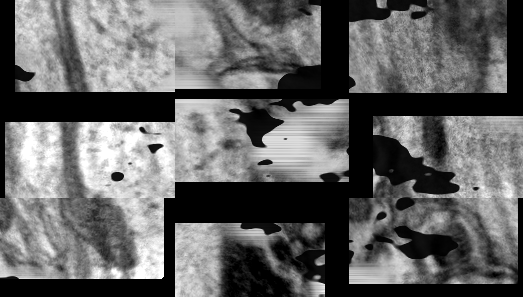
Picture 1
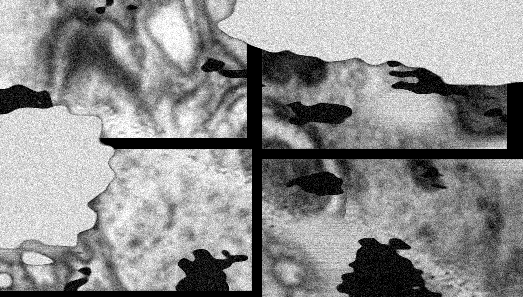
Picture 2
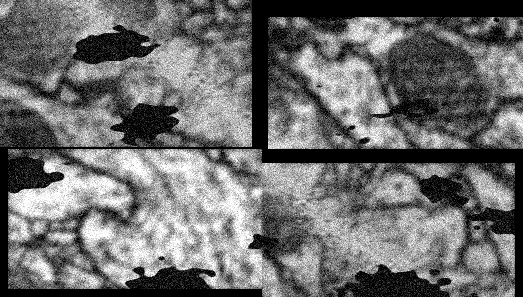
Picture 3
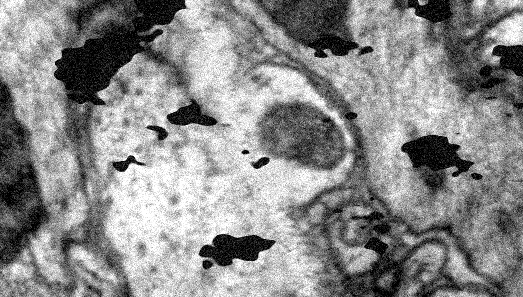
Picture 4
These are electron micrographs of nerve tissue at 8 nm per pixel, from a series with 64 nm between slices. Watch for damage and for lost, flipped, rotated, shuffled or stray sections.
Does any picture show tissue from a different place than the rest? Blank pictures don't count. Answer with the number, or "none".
3

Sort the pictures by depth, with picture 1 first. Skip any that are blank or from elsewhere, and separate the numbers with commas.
1, 4, 2

